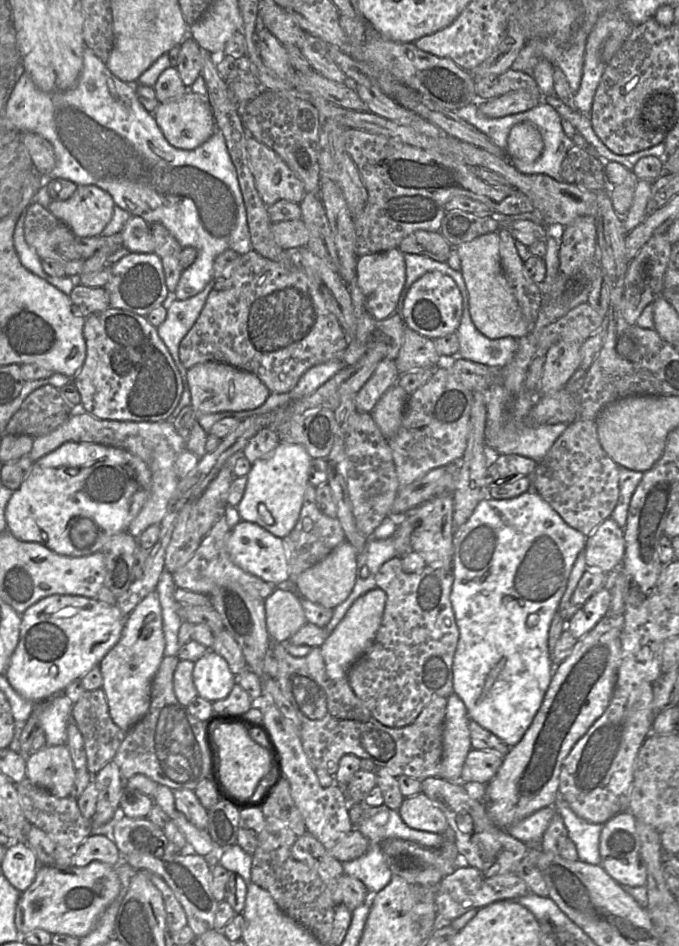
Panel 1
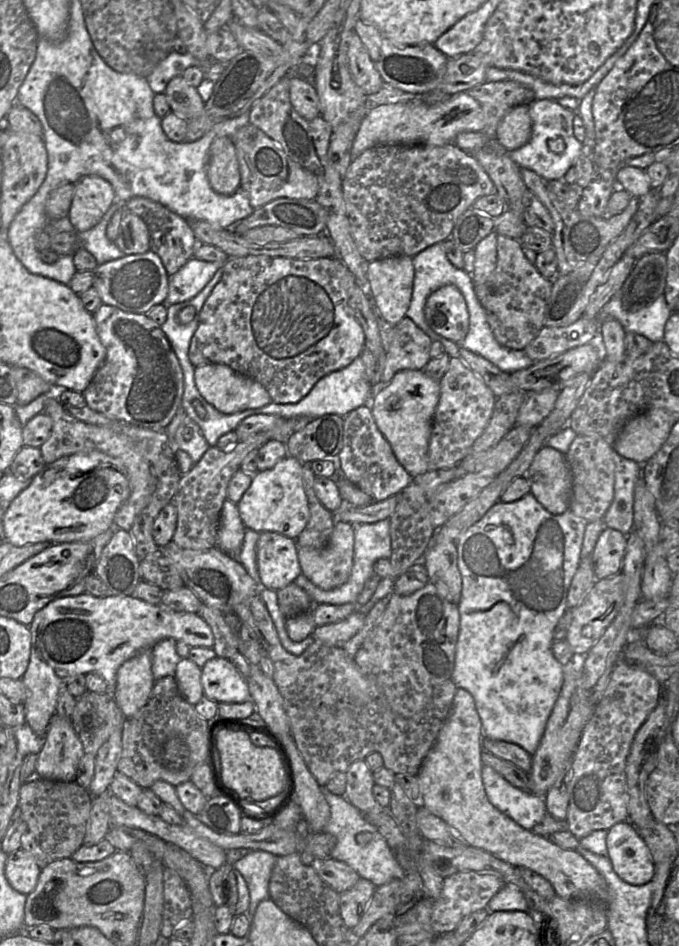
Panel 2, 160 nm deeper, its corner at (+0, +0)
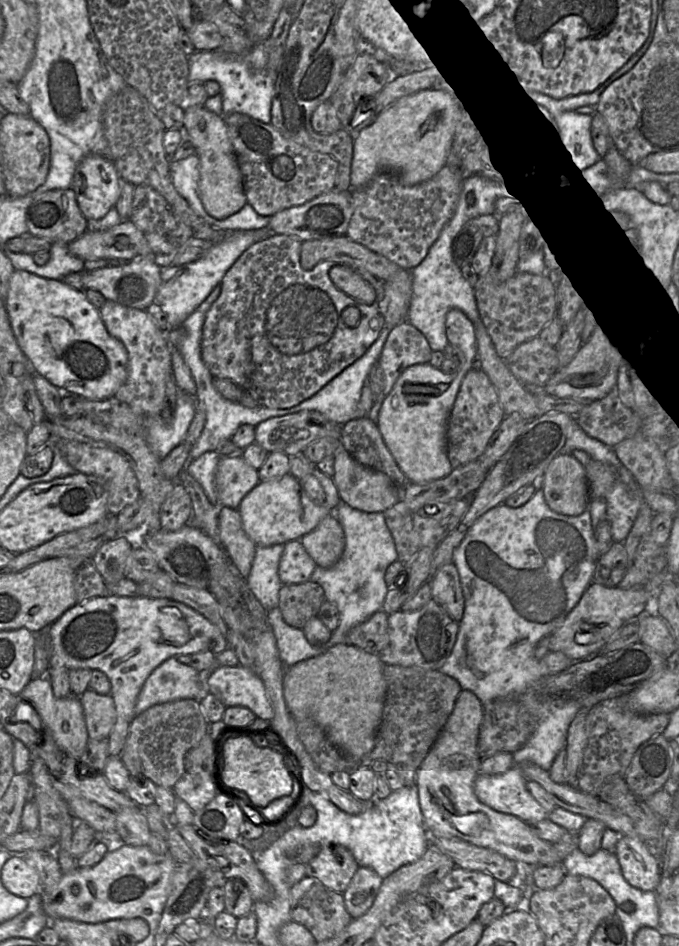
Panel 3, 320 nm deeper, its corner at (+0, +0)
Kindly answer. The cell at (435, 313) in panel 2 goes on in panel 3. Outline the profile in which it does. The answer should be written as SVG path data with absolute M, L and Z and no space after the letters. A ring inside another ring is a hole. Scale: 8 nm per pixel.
M452 308L446 315L446 335L448 342L457 346L464 354L465 363L453 373L444 373L430 363L408 367L397 379L392 391L384 398L377 418L377 425L384 442L396 460L402 472L410 482L428 483L449 475L453 467L449 461L447 449L447 425L461 382L467 372L477 365L478 352L475 328L468 316L458 308Z

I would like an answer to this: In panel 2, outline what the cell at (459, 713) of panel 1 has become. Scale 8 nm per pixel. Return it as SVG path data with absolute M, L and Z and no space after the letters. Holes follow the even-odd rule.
M457 688L450 713L417 774L420 789L420 802L418 804L444 820L466 844L485 850L512 866L527 867L540 874L552 884L556 895L563 898L592 898L608 906L609 887L606 880L581 854L576 850L563 849L548 837L534 834L531 830L522 828L489 802L481 777L482 740L481 719L474 698L467 690Z

